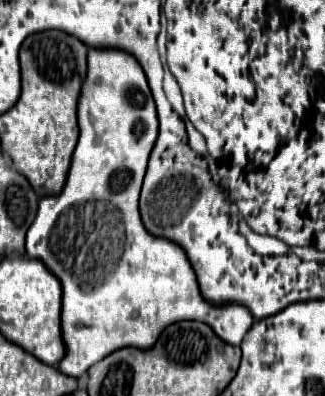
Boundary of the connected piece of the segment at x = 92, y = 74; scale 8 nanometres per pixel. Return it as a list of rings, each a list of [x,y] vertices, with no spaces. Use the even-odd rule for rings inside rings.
[[[91,48],[89,50],[89,70],[87,70],[87,78],[85,78],[85,84],[83,84],[83,90],[81,90],[81,98],[79,98],[79,108],[77,108],[77,116],[79,116],[79,142],[77,142],[77,148],[73,152],[73,160],[71,160],[71,170],[69,170],[69,178],[67,178],[67,184],[63,188],[63,192],[59,196],[47,196],[47,198],[41,198],[39,202],[39,212],[37,212],[37,218],[35,222],[31,224],[31,228],[27,230],[27,256],[29,258],[39,258],[45,262],[45,266],[49,266],[49,270],[61,280],[61,286],[63,286],[63,310],[61,310],[61,330],[63,330],[63,340],[65,340],[65,346],[67,346],[67,354],[65,358],[61,360],[61,364],[57,366],[59,370],[63,370],[63,374],[69,374],[69,376],[75,376],[79,378],[85,370],[89,370],[89,366],[93,366],[95,362],[103,360],[105,354],[111,354],[113,350],[119,350],[119,348],[125,348],[125,346],[135,346],[135,348],[151,348],[153,342],[157,342],[159,334],[165,330],[165,326],[173,324],[173,322],[179,322],[179,320],[201,320],[205,324],[209,324],[215,334],[223,340],[223,342],[229,342],[233,346],[239,346],[245,332],[251,328],[253,324],[253,316],[251,312],[243,306],[243,304],[221,304],[221,306],[215,306],[211,302],[207,302],[203,296],[201,296],[201,290],[199,290],[199,284],[197,284],[197,276],[195,276],[195,270],[185,254],[185,250],[181,250],[181,246],[175,246],[175,242],[169,242],[167,238],[153,238],[153,234],[149,234],[141,222],[141,216],[139,216],[139,194],[141,194],[141,184],[143,184],[143,176],[145,176],[145,170],[147,170],[147,160],[149,160],[149,154],[153,150],[153,144],[157,140],[157,134],[159,134],[159,120],[157,120],[157,112],[155,112],[155,102],[153,102],[153,96],[151,96],[151,90],[149,90],[149,84],[147,84],[147,78],[145,78],[145,72],[141,68],[141,64],[137,62],[137,58],[125,50],[119,50],[119,48]]]

